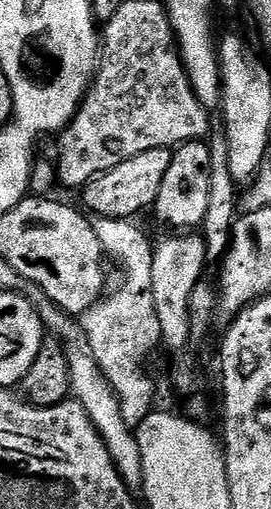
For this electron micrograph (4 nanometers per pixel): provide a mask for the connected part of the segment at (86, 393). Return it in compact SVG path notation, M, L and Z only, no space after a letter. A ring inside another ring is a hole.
M28 284L25 294L35 305L44 328L50 334L59 338L66 349L66 360L69 361L70 396L74 399L74 402L81 404L85 411L89 413L91 424L97 429L102 440L105 441L106 449L113 457L113 465L119 476L125 481L128 490L132 493L138 492L143 485L143 462L141 461L139 440L135 436L134 430L123 421L118 397L104 377L104 373L88 345L84 331L72 316L49 301L39 287Z

